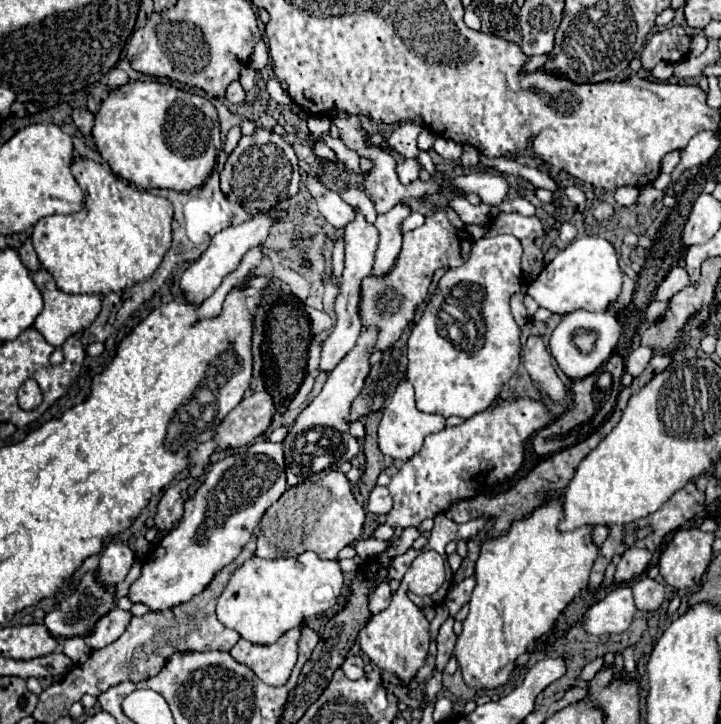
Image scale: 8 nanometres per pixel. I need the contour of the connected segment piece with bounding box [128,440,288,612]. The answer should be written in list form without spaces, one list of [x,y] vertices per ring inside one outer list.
[[[268,440],[254,442],[242,454],[226,456],[210,468],[196,494],[184,504],[184,516],[178,526],[166,534],[154,554],[142,564],[142,574],[132,582],[128,592],[132,604],[146,604],[150,612],[162,612],[190,602],[226,564],[236,560],[244,544],[252,538],[264,512],[288,488],[282,444],[272,444]]]

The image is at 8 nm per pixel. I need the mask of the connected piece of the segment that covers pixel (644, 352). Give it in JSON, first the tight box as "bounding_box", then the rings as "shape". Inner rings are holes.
{"bounding_box":[626,346,654,376],"shape":[[[638,346],[636,350],[632,350],[630,356],[628,356],[628,362],[626,362],[626,372],[632,374],[632,376],[642,374],[642,370],[644,370],[646,364],[650,362],[652,354],[654,354],[654,352],[652,352],[652,348],[648,348],[648,346]]]}

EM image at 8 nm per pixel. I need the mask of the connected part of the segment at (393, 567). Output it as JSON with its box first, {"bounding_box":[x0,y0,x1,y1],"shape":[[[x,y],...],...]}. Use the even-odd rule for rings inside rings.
{"bounding_box":[388,548,422,580],"shape":[[[410,548],[410,550],[406,550],[402,556],[396,556],[394,560],[392,560],[392,564],[390,564],[390,568],[388,568],[388,580],[402,580],[402,576],[404,576],[404,572],[408,570],[408,564],[420,554],[422,550],[414,550],[414,548]]]}

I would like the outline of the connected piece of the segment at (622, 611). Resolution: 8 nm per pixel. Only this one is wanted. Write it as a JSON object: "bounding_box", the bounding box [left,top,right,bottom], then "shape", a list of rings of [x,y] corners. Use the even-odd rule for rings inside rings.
{"bounding_box":[580,586,636,636],"shape":[[[618,586],[606,598],[592,604],[584,612],[580,624],[592,636],[620,634],[620,632],[628,630],[634,614],[636,614],[636,606],[634,606],[632,588]]]}

